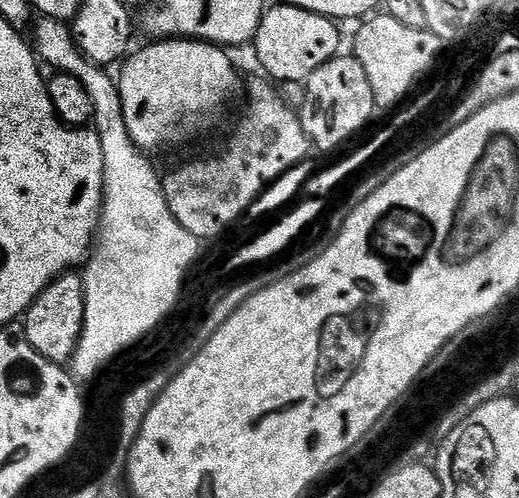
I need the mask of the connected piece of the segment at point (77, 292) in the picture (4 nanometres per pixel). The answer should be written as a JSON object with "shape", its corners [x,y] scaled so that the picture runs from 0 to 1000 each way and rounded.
{"shape":[[[139,542],[112,554],[100,570],[87,574],[56,622],[42,637],[40,671],[87,719],[104,731],[135,733],[141,711],[148,703],[148,687],[156,679],[156,663],[164,647],[164,590],[160,588],[160,556]]]}

